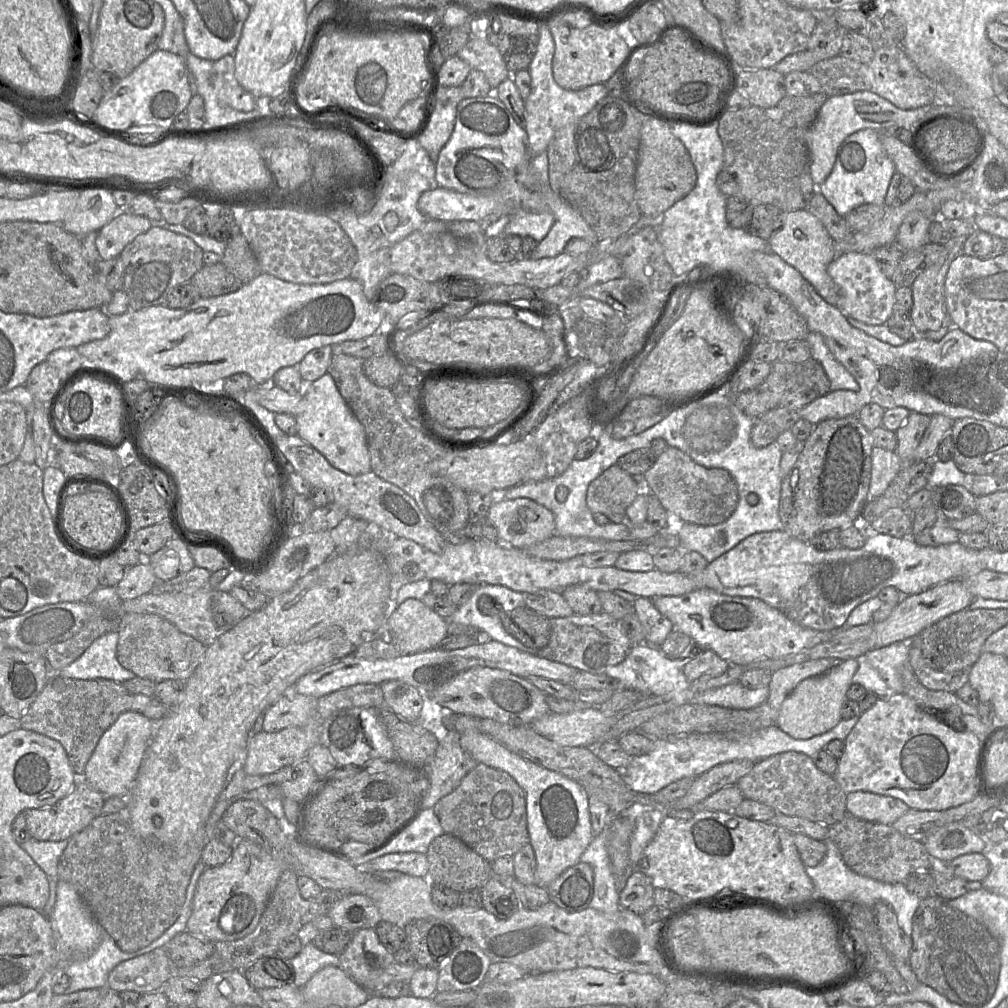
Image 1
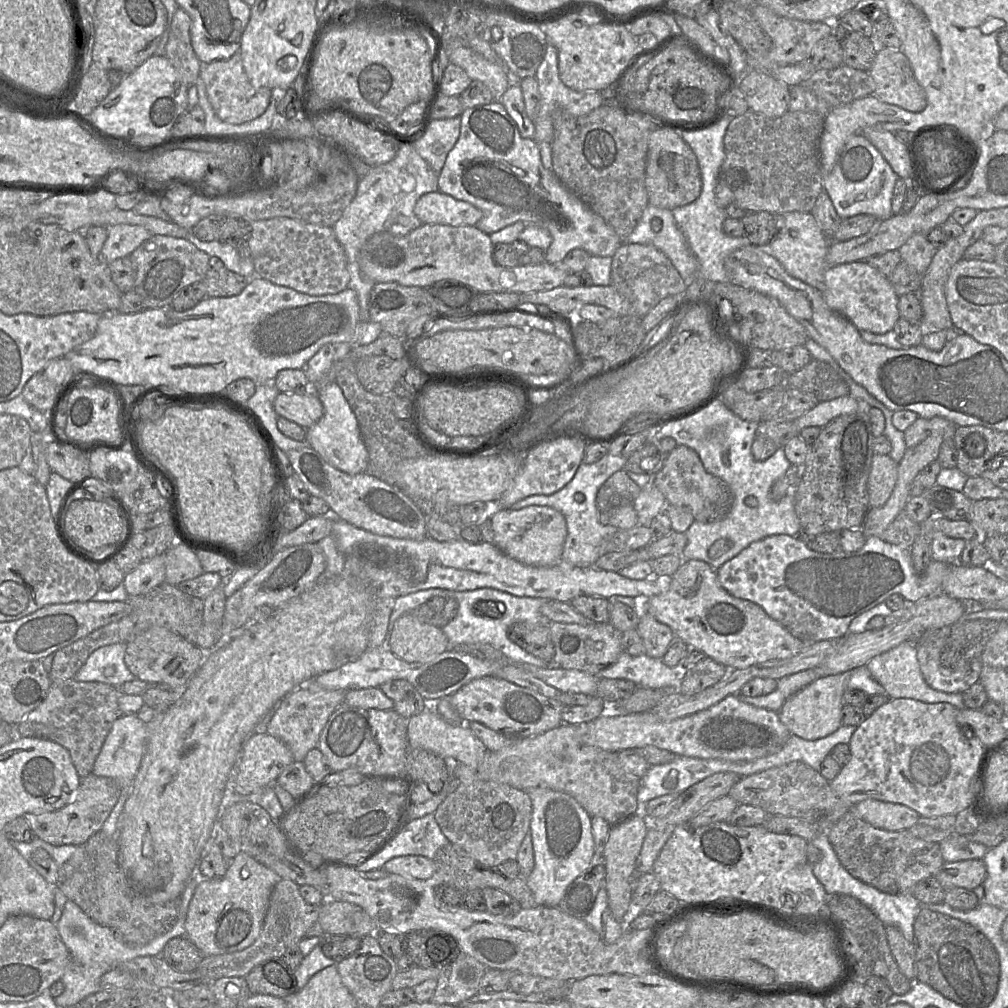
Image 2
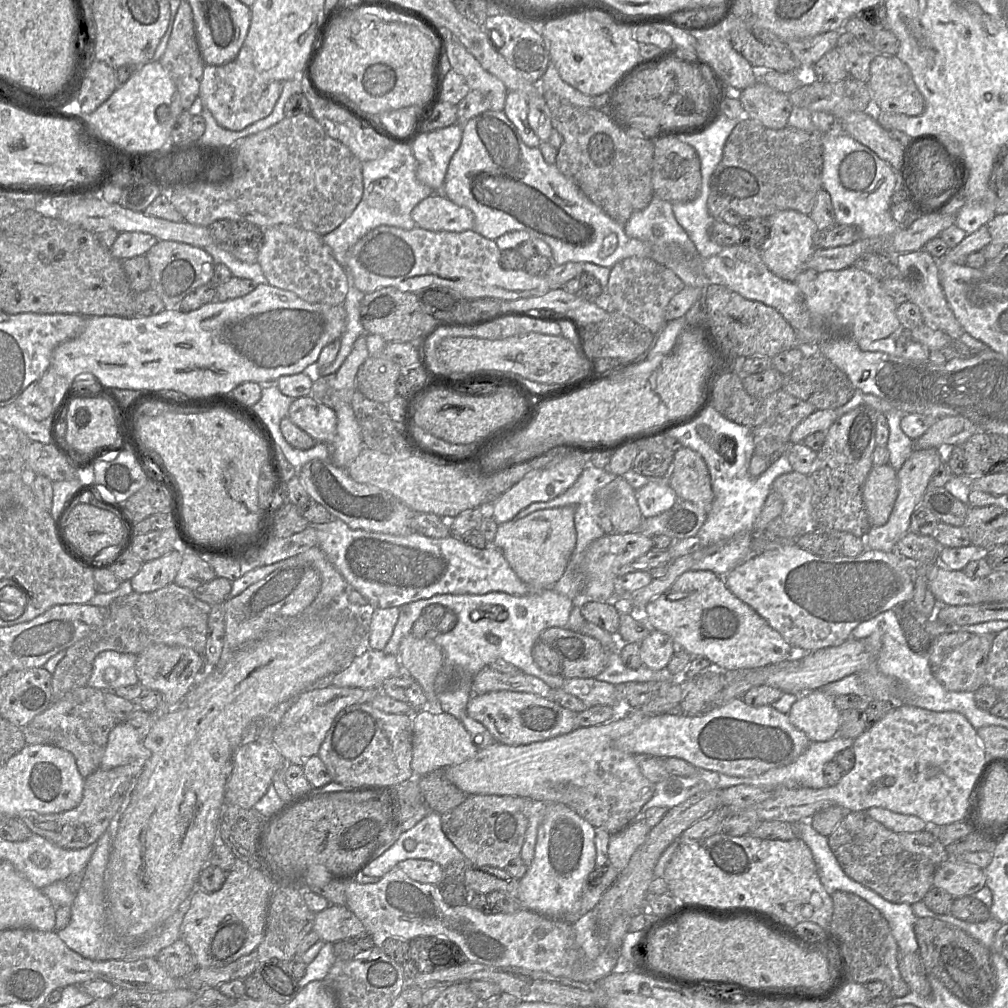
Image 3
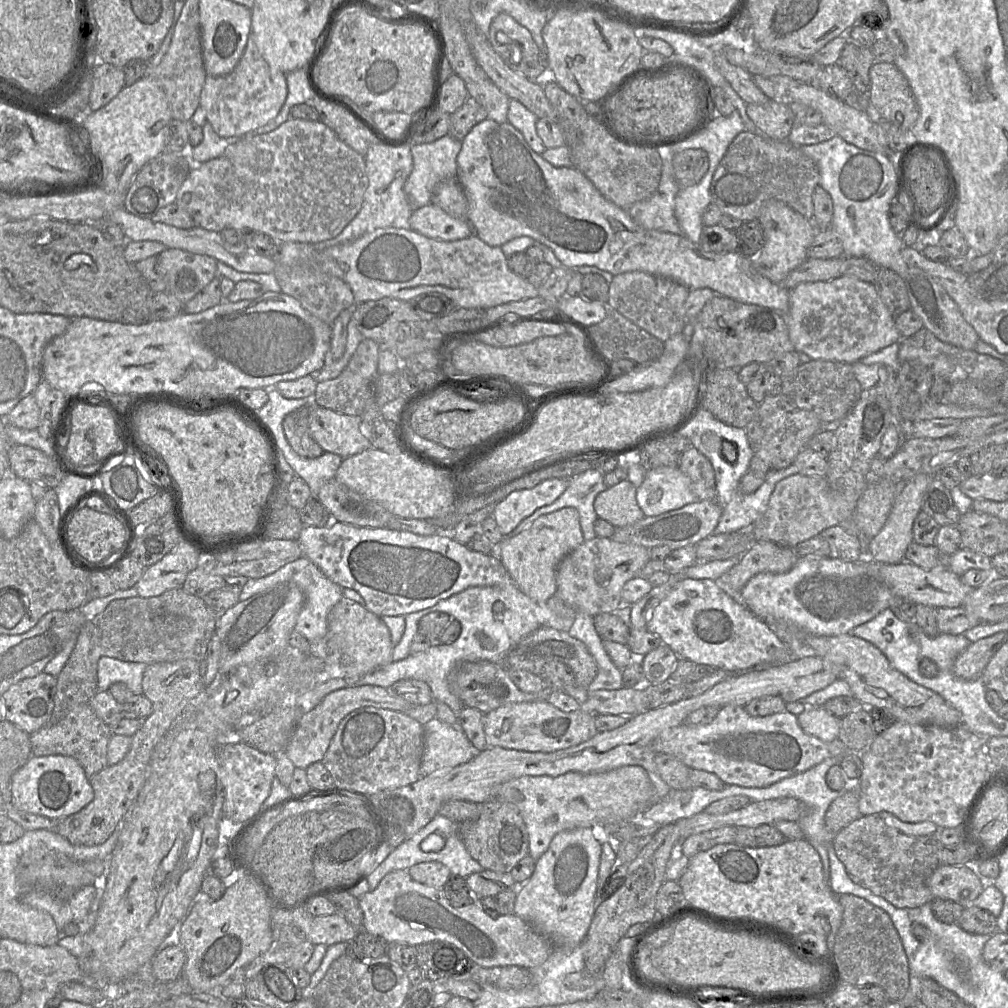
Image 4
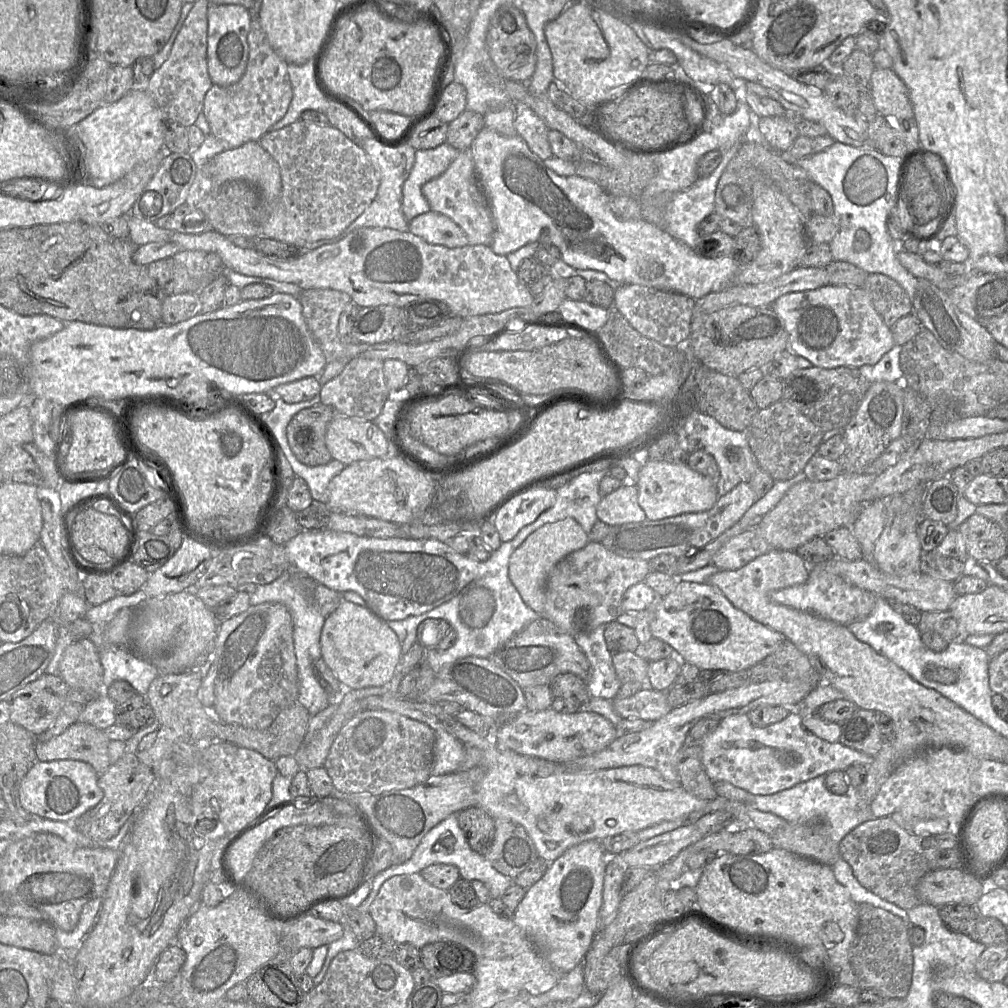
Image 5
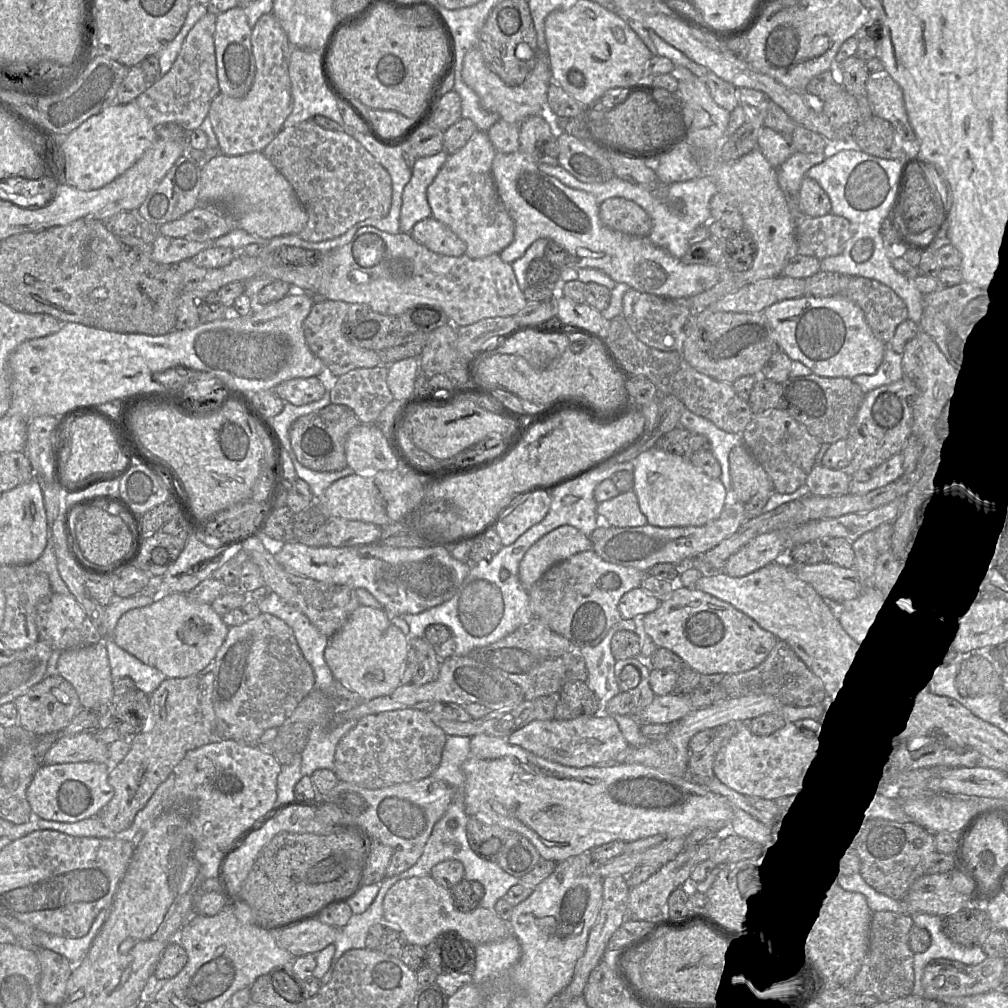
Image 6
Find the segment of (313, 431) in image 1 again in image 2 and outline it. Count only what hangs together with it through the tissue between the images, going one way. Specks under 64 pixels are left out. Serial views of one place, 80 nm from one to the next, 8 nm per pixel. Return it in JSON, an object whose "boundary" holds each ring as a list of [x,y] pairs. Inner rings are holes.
{"boundary":[[[336,382],[327,384],[317,393],[323,406],[322,417],[306,429],[306,443],[338,470],[356,475],[368,469],[369,454],[361,438],[358,421]]]}

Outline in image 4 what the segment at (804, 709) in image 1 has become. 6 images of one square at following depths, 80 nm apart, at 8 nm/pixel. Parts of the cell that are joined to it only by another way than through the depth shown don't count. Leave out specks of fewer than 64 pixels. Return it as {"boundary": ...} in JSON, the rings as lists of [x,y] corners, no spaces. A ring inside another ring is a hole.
{"boundary":[[[823,706],[806,707],[797,715],[802,730],[825,743],[838,740],[839,719],[825,710]]]}

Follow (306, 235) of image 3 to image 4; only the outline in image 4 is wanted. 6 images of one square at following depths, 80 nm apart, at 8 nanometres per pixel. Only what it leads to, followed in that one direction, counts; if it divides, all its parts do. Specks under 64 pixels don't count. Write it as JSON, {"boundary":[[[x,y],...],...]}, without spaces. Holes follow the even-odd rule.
{"boundary":[[[280,243],[279,252],[273,258],[276,263],[273,274],[279,283],[281,292],[296,298],[305,310],[332,326],[342,310],[355,304],[355,299],[352,289],[345,281],[309,265],[307,256],[320,250],[322,249],[315,249],[315,246],[309,243]]]}

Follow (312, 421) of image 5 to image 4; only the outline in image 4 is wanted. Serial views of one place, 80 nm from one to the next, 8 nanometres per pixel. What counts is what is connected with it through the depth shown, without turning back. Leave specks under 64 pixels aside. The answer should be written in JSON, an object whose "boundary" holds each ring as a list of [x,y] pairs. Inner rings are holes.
{"boundary":[[[304,405],[287,414],[282,422],[289,445],[298,455],[305,458],[317,458],[324,452],[310,434],[312,410],[316,407],[320,406]]]}

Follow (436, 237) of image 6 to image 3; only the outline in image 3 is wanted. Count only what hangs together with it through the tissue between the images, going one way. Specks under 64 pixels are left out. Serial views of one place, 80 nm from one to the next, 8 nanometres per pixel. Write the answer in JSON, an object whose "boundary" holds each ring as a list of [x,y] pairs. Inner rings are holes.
{"boundary":[[[439,192],[420,201],[411,216],[416,227],[430,231],[463,232],[474,228],[473,212]]]}

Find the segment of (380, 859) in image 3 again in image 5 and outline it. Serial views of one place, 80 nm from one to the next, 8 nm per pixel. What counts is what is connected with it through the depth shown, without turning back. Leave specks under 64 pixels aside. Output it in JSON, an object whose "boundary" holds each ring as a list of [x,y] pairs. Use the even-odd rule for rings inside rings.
{"boundary":[[[453,813],[434,826],[422,838],[409,860],[402,864],[391,865],[371,880],[371,891],[368,897],[357,908],[358,911],[368,913],[369,907],[377,896],[382,884],[389,878],[396,875],[420,873],[421,870],[433,864],[454,865],[458,868],[461,878],[468,881],[482,881],[489,889],[490,899],[501,898],[510,886],[515,885],[514,879],[498,872],[484,856],[478,854],[470,847],[462,829],[459,827],[456,813]]]}

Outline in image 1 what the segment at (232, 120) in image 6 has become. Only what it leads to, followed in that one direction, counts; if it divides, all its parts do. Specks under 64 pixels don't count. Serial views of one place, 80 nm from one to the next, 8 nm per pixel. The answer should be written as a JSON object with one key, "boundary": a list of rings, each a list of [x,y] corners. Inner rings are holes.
{"boundary":[[[233,54],[214,61],[211,69],[211,83],[222,105],[243,112],[251,111],[255,107],[257,98],[245,90],[235,77]]]}

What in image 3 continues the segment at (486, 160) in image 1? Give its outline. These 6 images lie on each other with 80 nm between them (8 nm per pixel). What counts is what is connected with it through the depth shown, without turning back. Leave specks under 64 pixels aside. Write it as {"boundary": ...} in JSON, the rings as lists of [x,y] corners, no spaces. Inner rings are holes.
{"boundary":[[[489,109],[471,118],[462,127],[461,144],[449,162],[439,193],[471,210],[474,214],[473,229],[485,238],[496,240],[507,232],[519,230],[545,241],[552,251],[552,266],[567,262],[591,262],[611,269],[629,257],[650,258],[665,266],[672,261],[688,260],[685,252],[676,245],[654,244],[627,236],[624,226],[594,204],[555,164],[548,164],[538,147],[529,147],[523,142],[504,111]]]}

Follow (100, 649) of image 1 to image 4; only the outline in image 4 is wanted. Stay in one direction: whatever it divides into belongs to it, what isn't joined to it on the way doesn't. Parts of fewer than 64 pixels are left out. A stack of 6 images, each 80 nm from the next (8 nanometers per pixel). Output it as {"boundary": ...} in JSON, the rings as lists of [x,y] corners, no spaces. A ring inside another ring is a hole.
{"boundary":[[[103,656],[98,661],[98,690],[108,690],[112,684],[121,682],[133,693],[143,693],[142,678],[147,666],[148,664],[142,662]]]}

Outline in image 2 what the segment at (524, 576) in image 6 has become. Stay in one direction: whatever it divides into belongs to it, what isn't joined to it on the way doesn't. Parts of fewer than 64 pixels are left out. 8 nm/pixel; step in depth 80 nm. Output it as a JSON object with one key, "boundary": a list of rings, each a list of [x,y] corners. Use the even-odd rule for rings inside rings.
{"boundary":[[[487,502],[486,514],[492,521],[494,544],[510,557],[527,565],[538,566],[554,566],[562,560],[567,524],[558,510],[535,505],[514,510],[497,508],[496,502]]]}

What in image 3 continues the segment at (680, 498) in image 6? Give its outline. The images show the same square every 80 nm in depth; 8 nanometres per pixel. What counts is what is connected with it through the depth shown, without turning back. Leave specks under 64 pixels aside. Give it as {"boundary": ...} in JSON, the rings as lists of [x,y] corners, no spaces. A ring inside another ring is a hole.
{"boundary":[[[666,477],[650,478],[645,486],[636,491],[636,500],[645,519],[657,516],[672,508],[678,498]]]}

